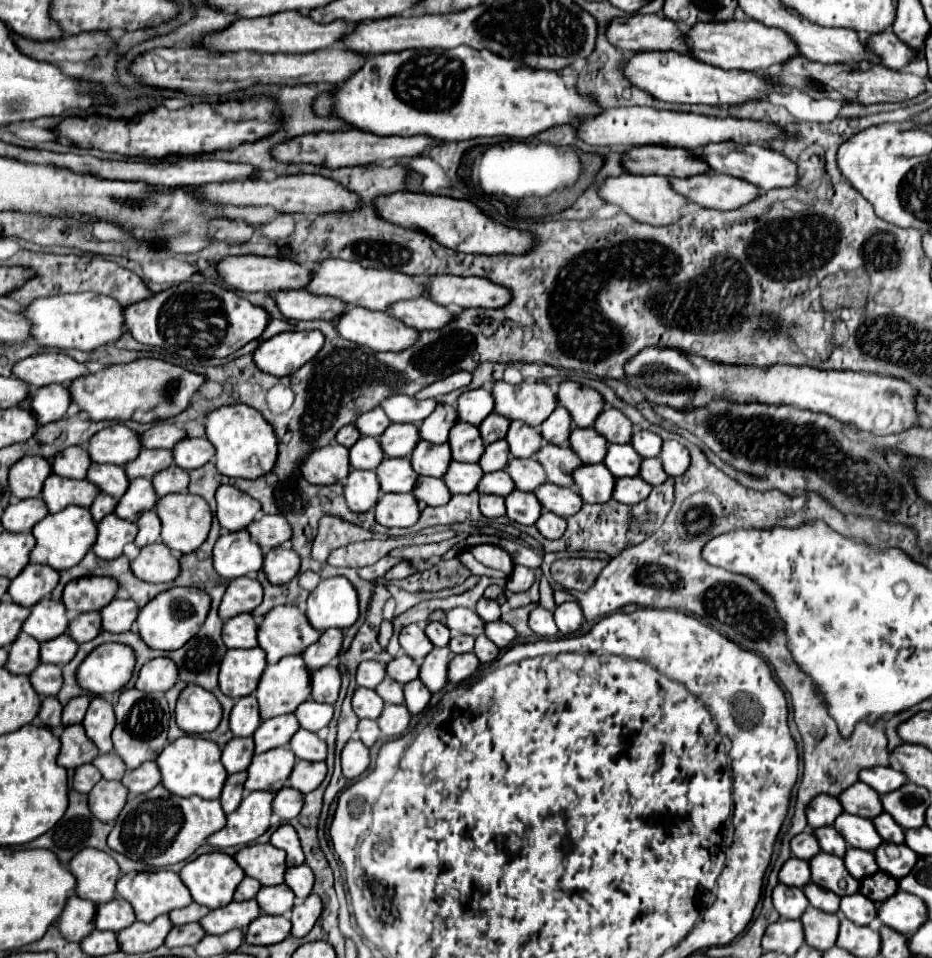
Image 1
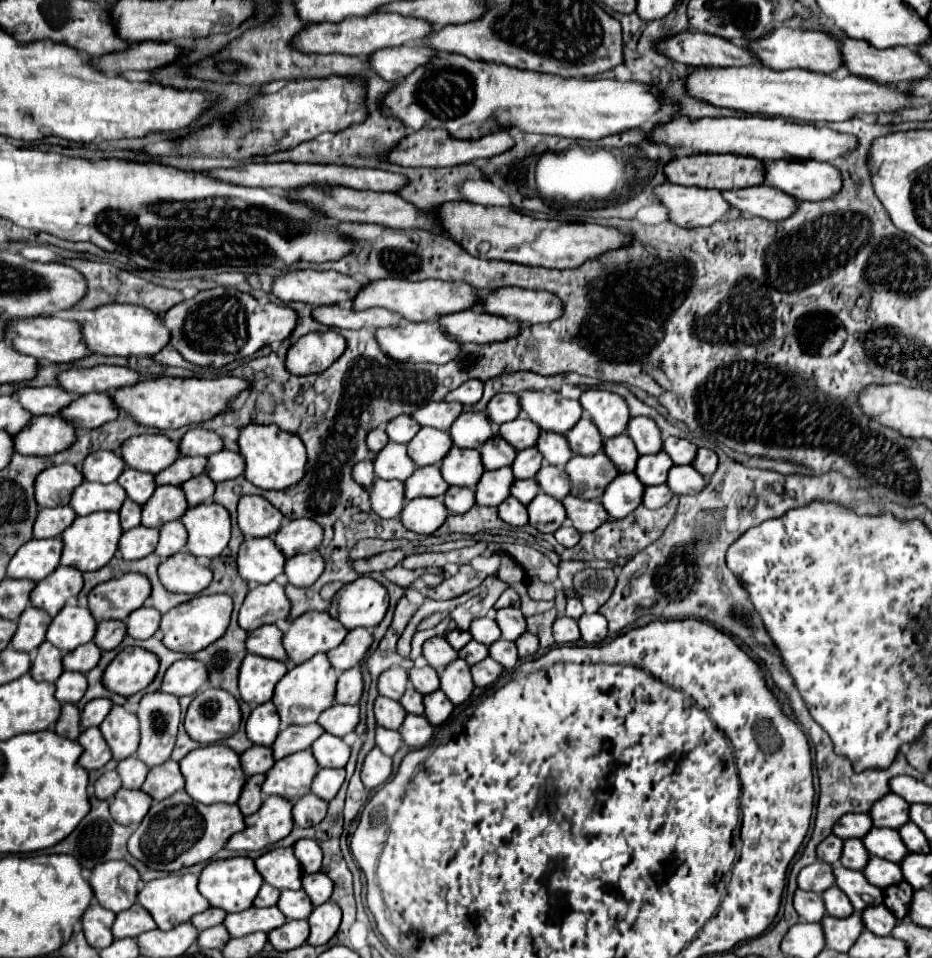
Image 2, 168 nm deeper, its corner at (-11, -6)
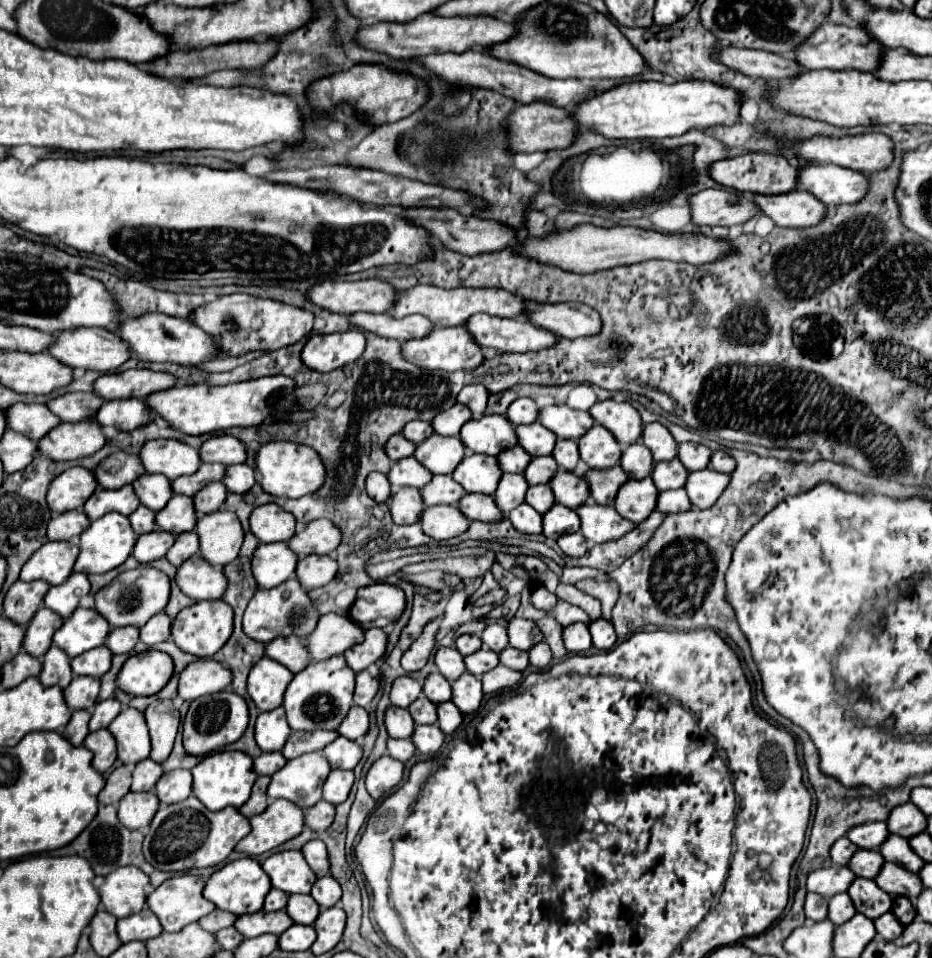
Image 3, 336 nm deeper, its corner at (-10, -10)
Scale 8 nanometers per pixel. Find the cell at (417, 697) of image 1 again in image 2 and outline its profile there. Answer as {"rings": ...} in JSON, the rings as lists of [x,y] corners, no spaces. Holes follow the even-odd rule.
{"rings":[[[436,690],[436,692],[428,694],[428,696],[424,696],[424,708],[426,708],[424,716],[428,718],[428,722],[438,726],[450,716],[454,704],[444,696],[442,690]]]}

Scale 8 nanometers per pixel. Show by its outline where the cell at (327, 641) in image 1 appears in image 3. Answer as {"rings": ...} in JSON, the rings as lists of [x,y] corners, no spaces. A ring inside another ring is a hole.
{"rings":[[[369,628],[365,632],[365,642],[351,646],[343,656],[347,658],[347,664],[355,672],[361,672],[367,666],[375,664],[379,658],[383,658],[385,650],[387,650],[387,632],[383,628]]]}

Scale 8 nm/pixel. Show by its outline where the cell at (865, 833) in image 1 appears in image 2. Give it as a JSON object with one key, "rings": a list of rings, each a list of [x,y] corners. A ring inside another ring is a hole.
{"rings":[[[870,828],[870,832],[862,838],[862,842],[872,856],[880,856],[890,862],[900,862],[908,854],[908,848],[904,848],[898,830]]]}

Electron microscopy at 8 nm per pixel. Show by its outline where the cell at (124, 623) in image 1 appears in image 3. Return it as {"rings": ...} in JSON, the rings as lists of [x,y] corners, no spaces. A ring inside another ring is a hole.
{"rings":[[[159,612],[139,632],[141,632],[141,640],[149,646],[167,642],[171,638],[171,618],[165,612]]]}

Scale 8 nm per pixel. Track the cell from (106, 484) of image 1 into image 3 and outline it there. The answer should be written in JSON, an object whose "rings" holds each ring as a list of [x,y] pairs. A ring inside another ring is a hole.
{"rings":[[[145,474],[133,482],[135,494],[139,496],[141,504],[159,512],[171,498],[171,480],[161,474]]]}

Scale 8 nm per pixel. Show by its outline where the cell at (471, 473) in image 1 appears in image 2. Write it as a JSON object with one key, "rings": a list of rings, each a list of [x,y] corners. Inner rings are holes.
{"rings":[[[498,468],[492,472],[484,472],[480,484],[476,484],[476,504],[482,506],[498,506],[510,492],[514,482],[510,468]]]}

